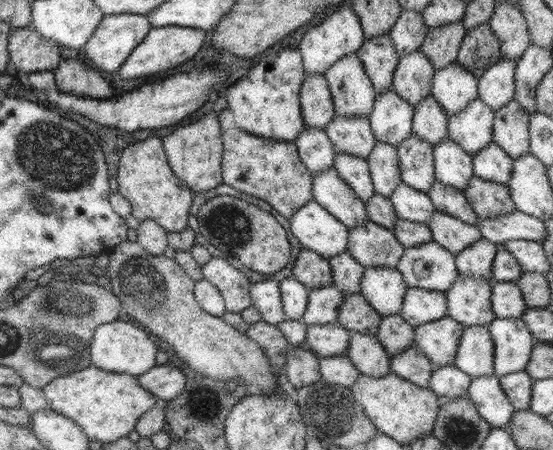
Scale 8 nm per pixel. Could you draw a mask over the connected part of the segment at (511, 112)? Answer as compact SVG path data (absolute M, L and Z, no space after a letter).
M514 98L495 112L493 142L513 160L530 153L530 114Z

